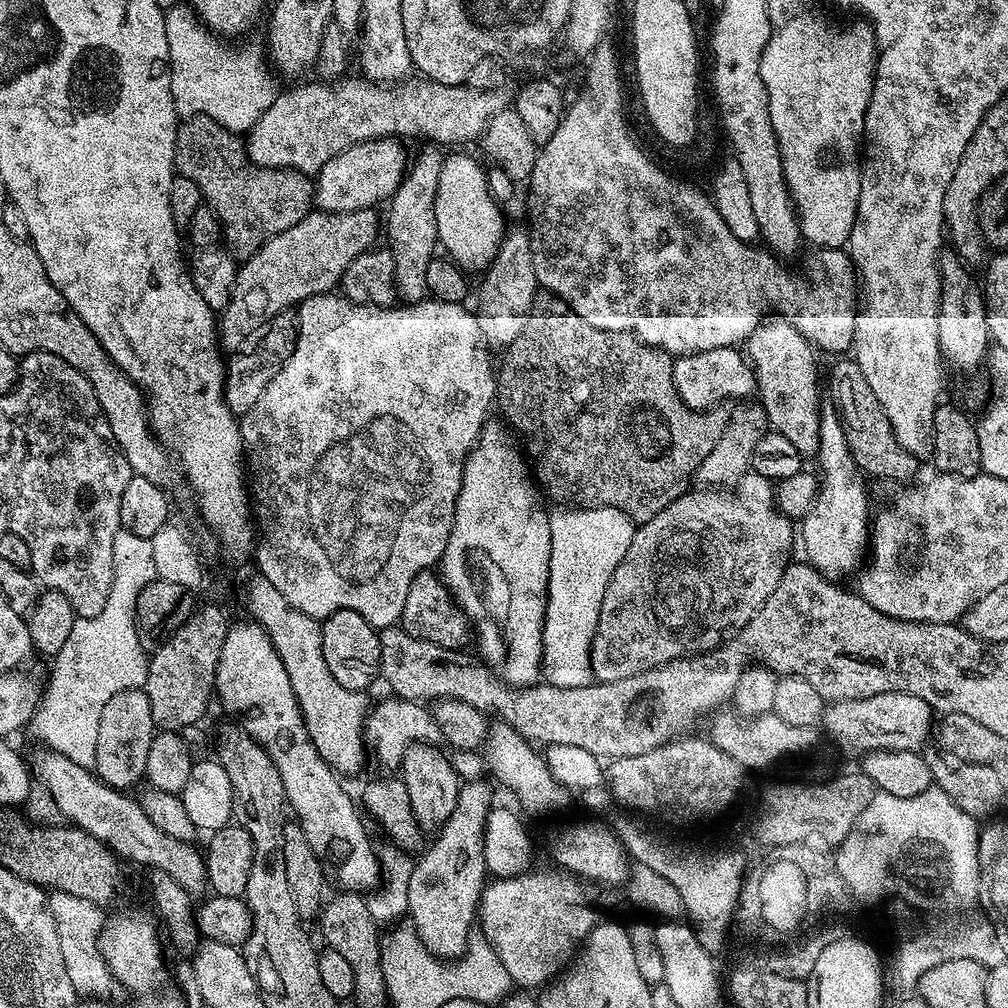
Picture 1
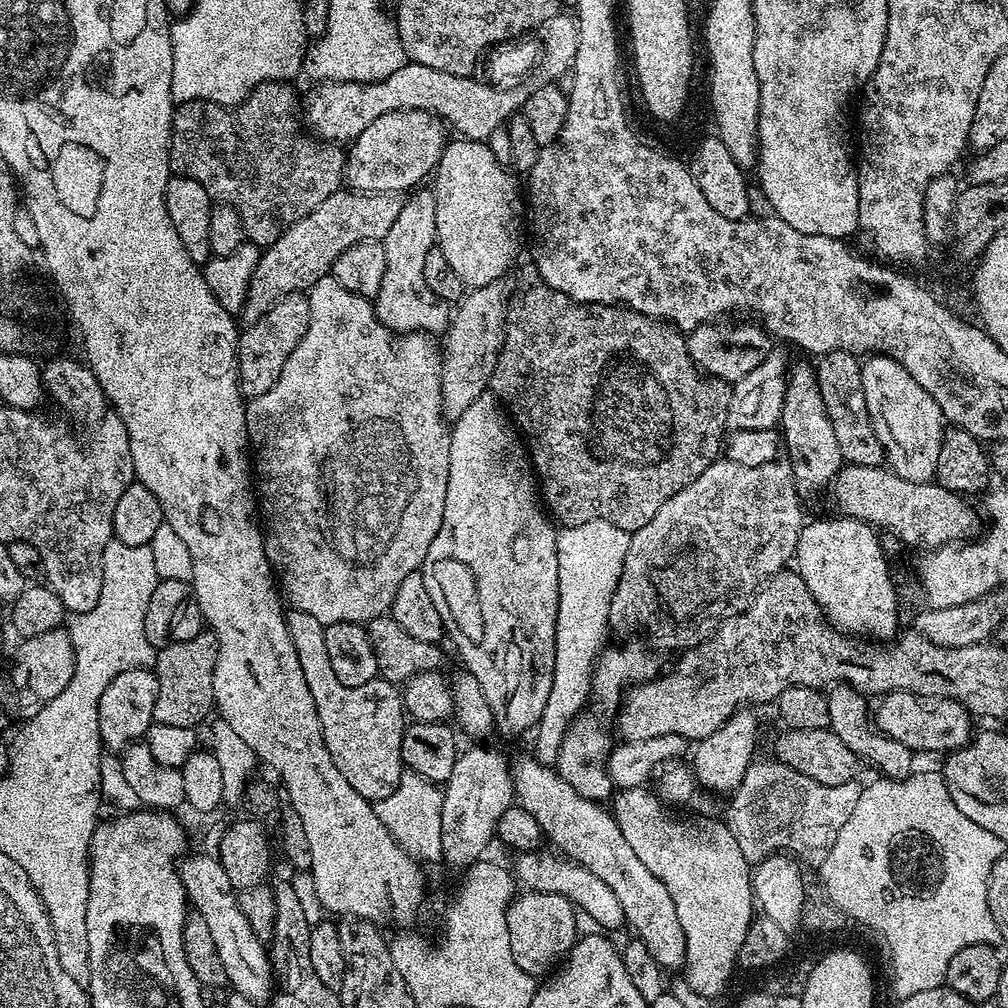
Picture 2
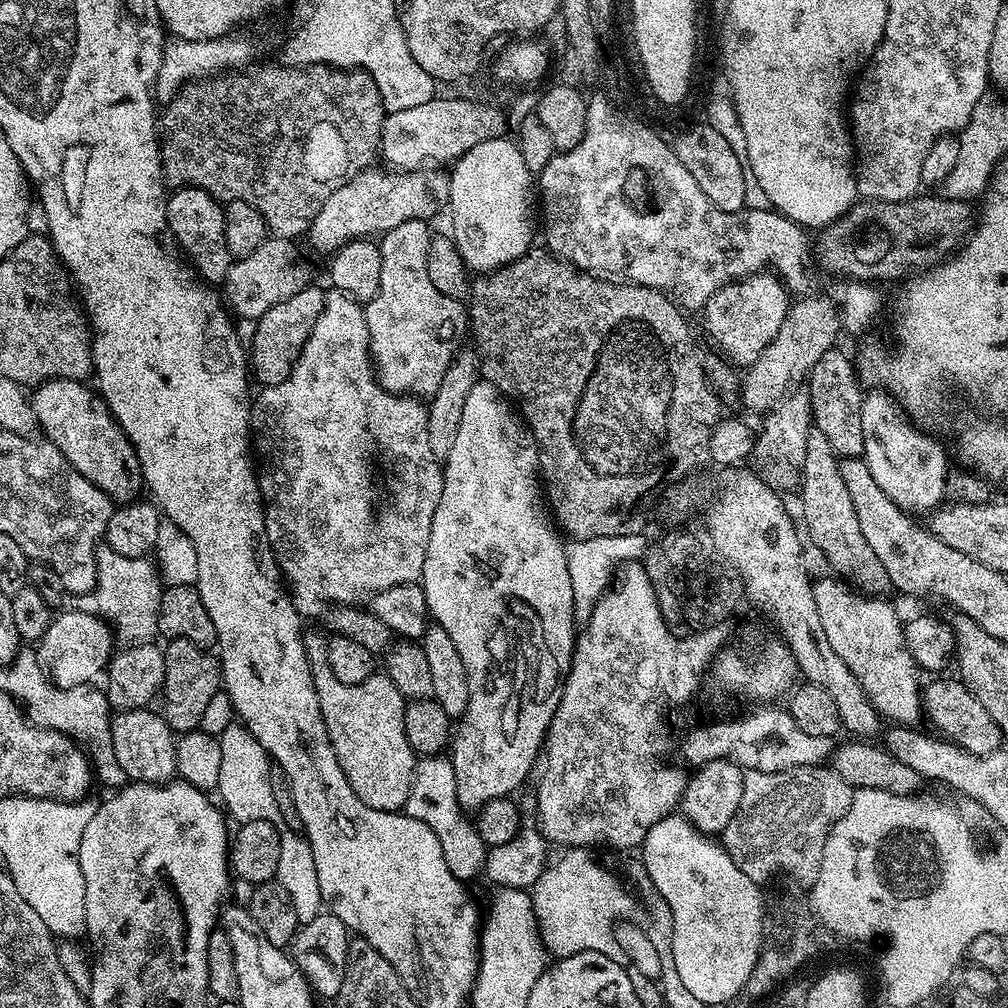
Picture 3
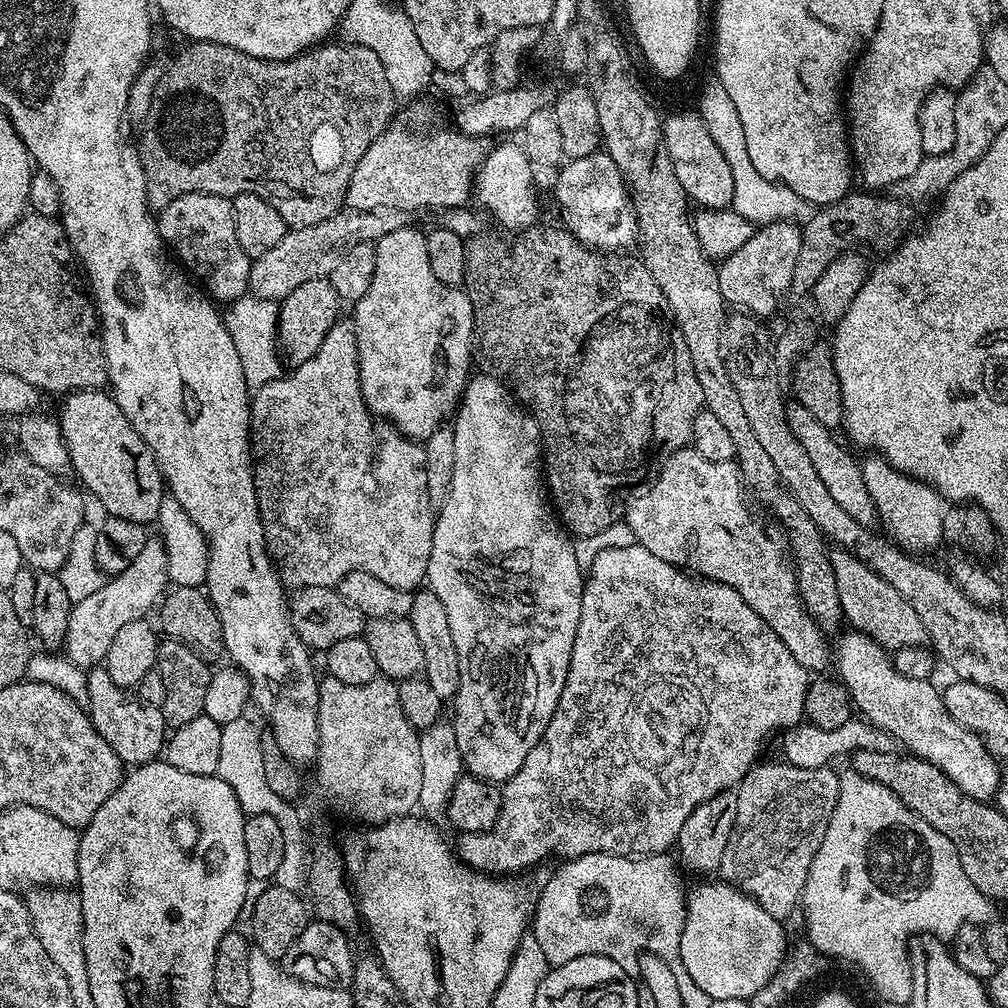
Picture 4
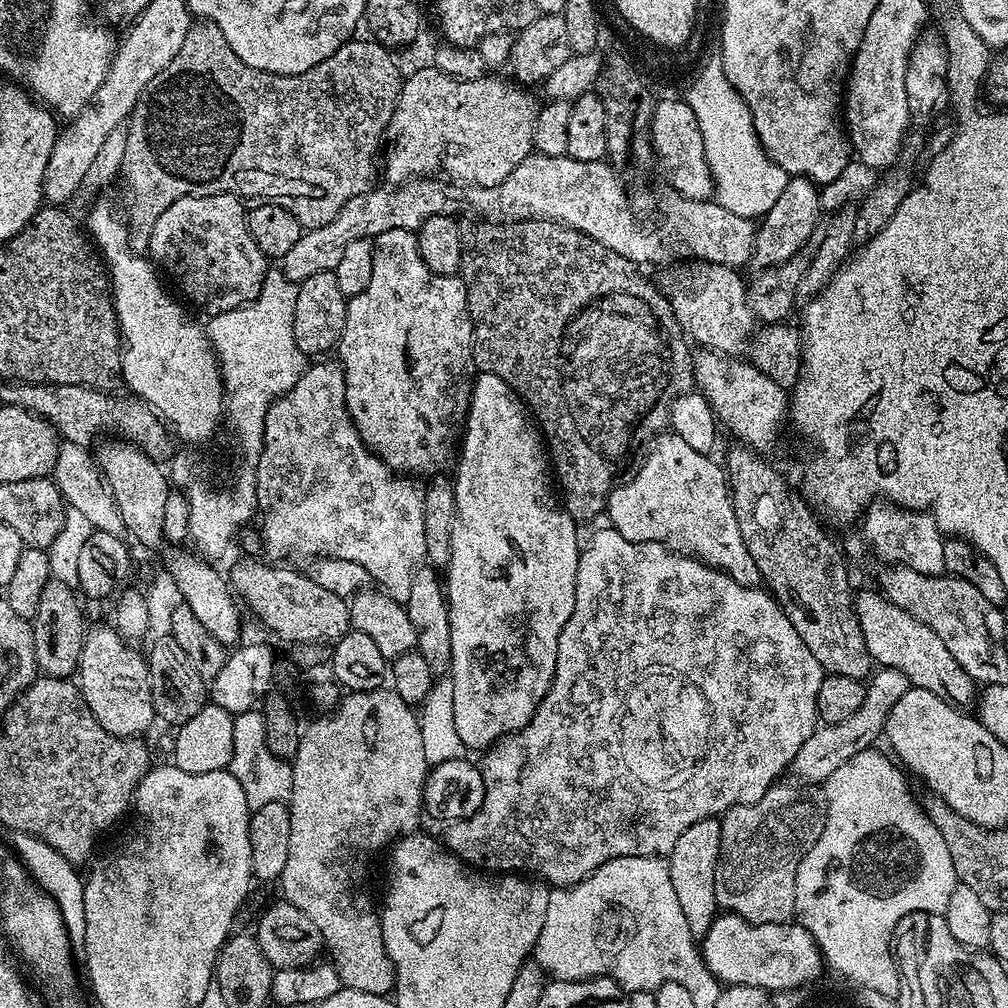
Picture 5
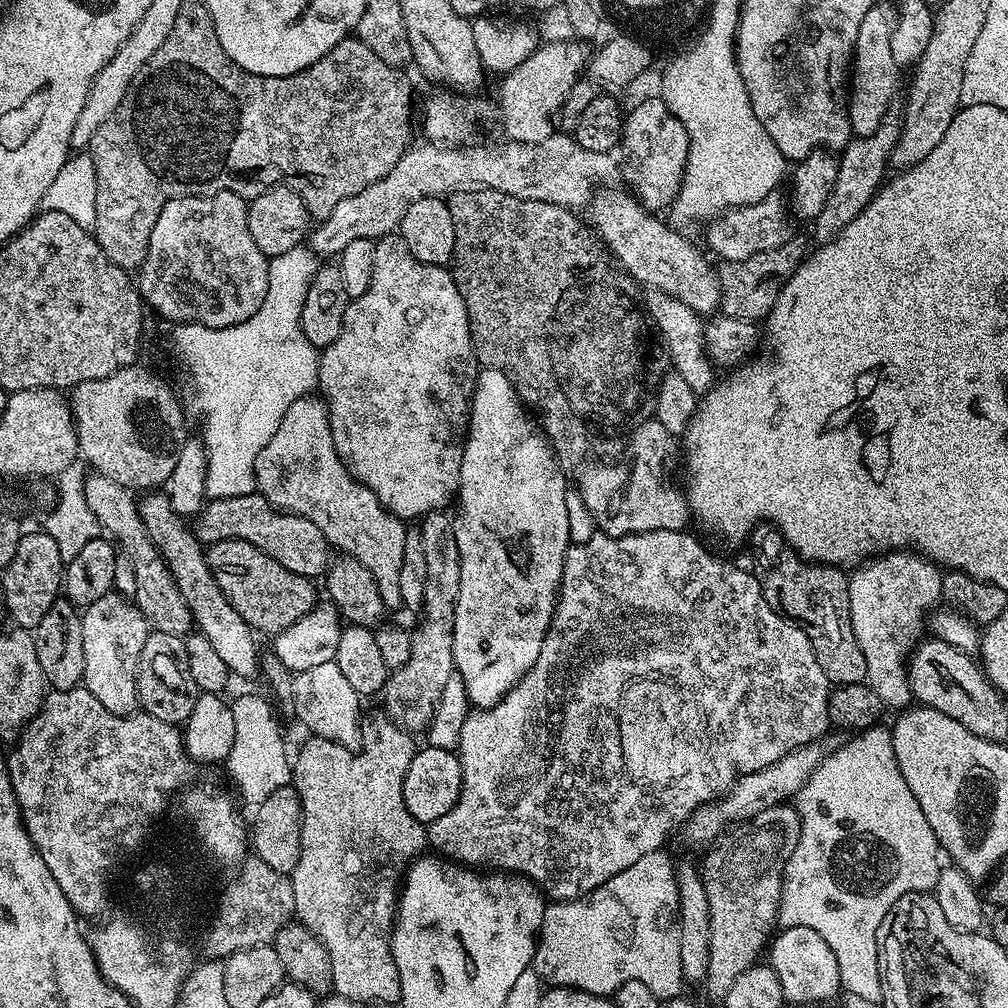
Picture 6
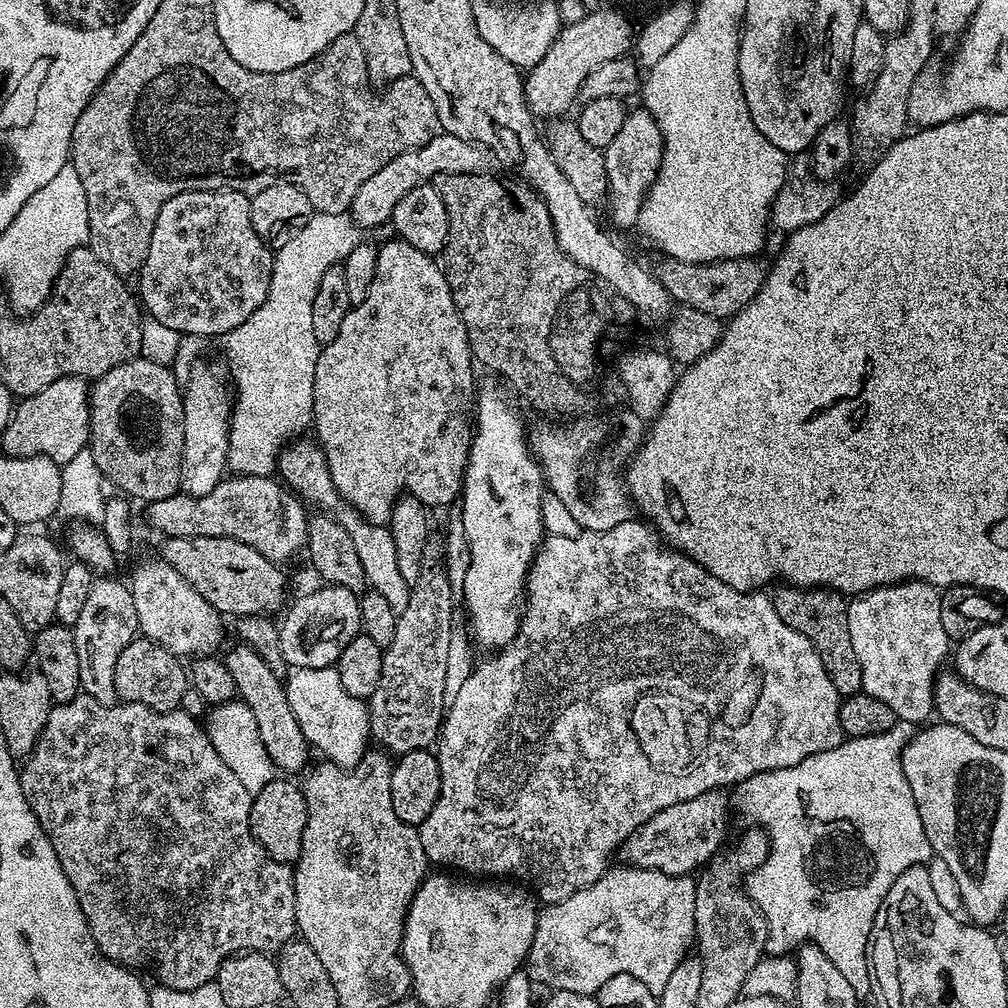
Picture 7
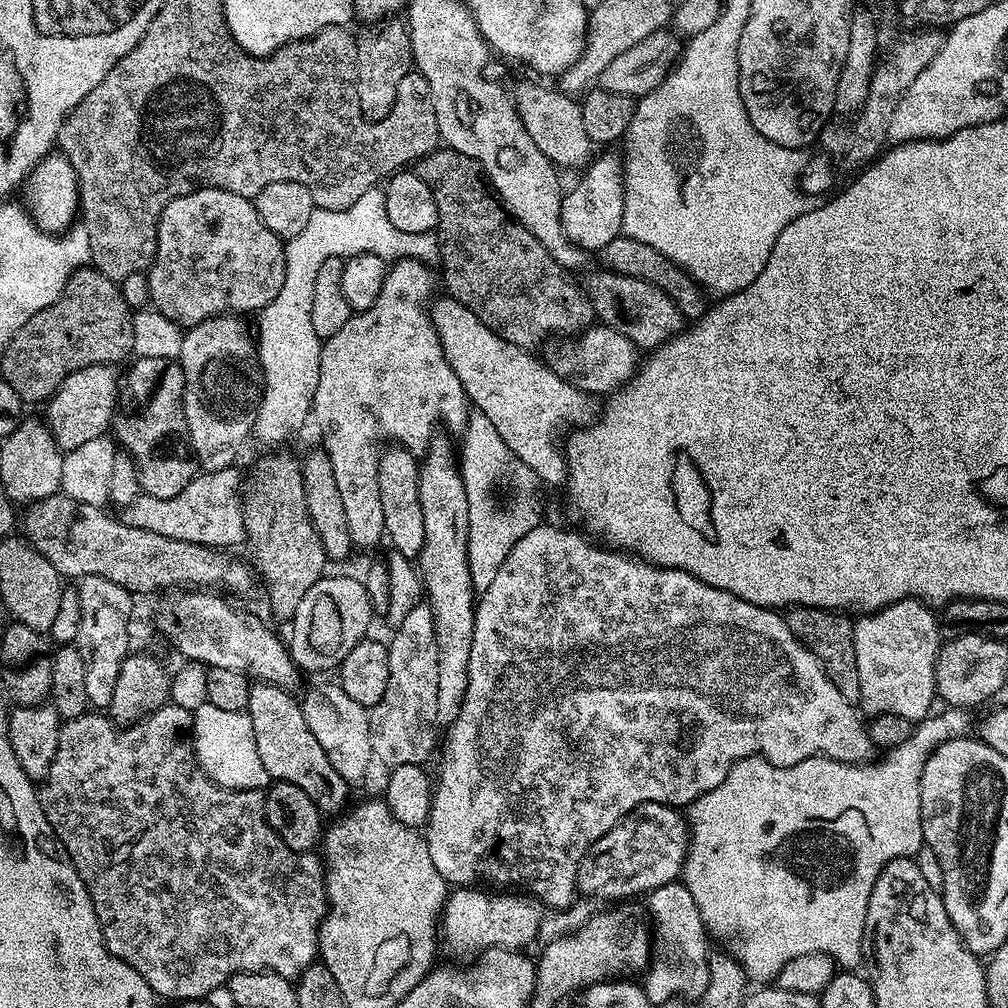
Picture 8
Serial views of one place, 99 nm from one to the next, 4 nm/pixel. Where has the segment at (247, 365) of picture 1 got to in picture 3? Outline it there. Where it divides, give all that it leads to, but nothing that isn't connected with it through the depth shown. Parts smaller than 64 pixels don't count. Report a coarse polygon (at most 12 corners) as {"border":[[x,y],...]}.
{"border":[[309,286],[255,321],[255,383],[286,382],[324,309]]}

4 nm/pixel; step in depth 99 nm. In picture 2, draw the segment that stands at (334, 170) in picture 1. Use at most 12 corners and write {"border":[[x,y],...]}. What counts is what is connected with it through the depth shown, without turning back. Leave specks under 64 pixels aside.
{"border":[[422,109],[382,114],[351,141],[360,194],[404,194],[450,136]]}

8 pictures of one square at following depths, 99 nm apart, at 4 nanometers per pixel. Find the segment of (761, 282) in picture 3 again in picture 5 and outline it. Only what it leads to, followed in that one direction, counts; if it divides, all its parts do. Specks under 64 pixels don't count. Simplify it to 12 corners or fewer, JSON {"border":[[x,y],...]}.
{"border":[[786,182],[759,221],[753,269],[784,264],[817,235],[817,184]]}

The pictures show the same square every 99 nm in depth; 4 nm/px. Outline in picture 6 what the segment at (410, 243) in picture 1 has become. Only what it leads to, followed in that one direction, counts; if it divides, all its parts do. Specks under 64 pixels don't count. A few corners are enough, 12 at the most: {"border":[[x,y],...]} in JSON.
{"border":[[399,234],[318,356],[352,475],[457,499],[478,365],[451,271]]}

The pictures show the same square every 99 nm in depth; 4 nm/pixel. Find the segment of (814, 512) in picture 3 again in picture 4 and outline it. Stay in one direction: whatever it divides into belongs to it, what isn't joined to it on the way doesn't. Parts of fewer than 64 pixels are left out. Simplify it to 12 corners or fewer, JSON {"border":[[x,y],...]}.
{"border":[[830,559],[844,620],[886,650],[928,640],[922,618],[866,562]]}

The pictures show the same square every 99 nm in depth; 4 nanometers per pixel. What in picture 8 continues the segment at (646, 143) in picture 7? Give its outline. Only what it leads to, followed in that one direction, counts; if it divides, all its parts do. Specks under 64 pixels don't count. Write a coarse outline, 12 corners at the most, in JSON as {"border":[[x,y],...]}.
{"border":[[597,155],[560,201],[589,254],[624,231],[624,162]]}

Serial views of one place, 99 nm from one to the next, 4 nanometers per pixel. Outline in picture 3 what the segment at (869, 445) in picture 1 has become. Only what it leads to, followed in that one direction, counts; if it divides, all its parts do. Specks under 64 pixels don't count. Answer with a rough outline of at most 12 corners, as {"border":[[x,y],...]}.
{"border":[[839,347],[806,387],[815,431],[837,457],[863,457],[861,377]]}

